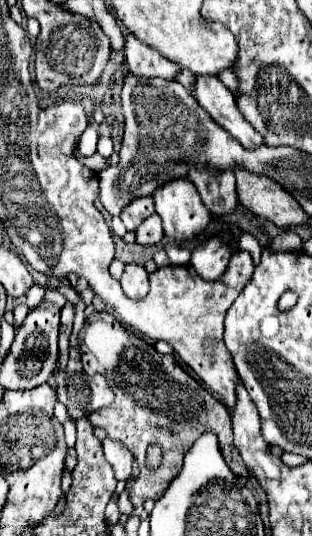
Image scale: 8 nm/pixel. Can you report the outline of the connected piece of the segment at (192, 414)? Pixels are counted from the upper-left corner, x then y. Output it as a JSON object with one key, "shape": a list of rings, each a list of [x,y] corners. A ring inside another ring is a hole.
{"shape":[[[93,312],[85,322],[81,340],[83,342],[79,342],[79,350],[85,370],[91,374],[103,374],[107,384],[115,392],[113,404],[105,406],[99,412],[93,412],[89,418],[95,426],[105,428],[111,440],[117,440],[127,446],[139,466],[137,480],[127,480],[127,490],[133,506],[141,506],[145,500],[157,500],[163,494],[163,488],[167,488],[167,484],[177,476],[181,468],[183,452],[207,428],[215,428],[215,434],[219,436],[223,448],[223,456],[227,464],[231,464],[231,470],[237,476],[249,476],[249,470],[233,444],[231,412],[207,388],[203,388],[195,378],[191,378],[179,366],[173,354],[159,354],[151,344],[127,332],[109,312]],[[159,426],[167,426],[169,430],[173,430],[173,436],[159,432]],[[151,442],[161,444],[165,454],[171,452],[163,458],[163,464],[153,472],[145,468],[145,450]]]}

